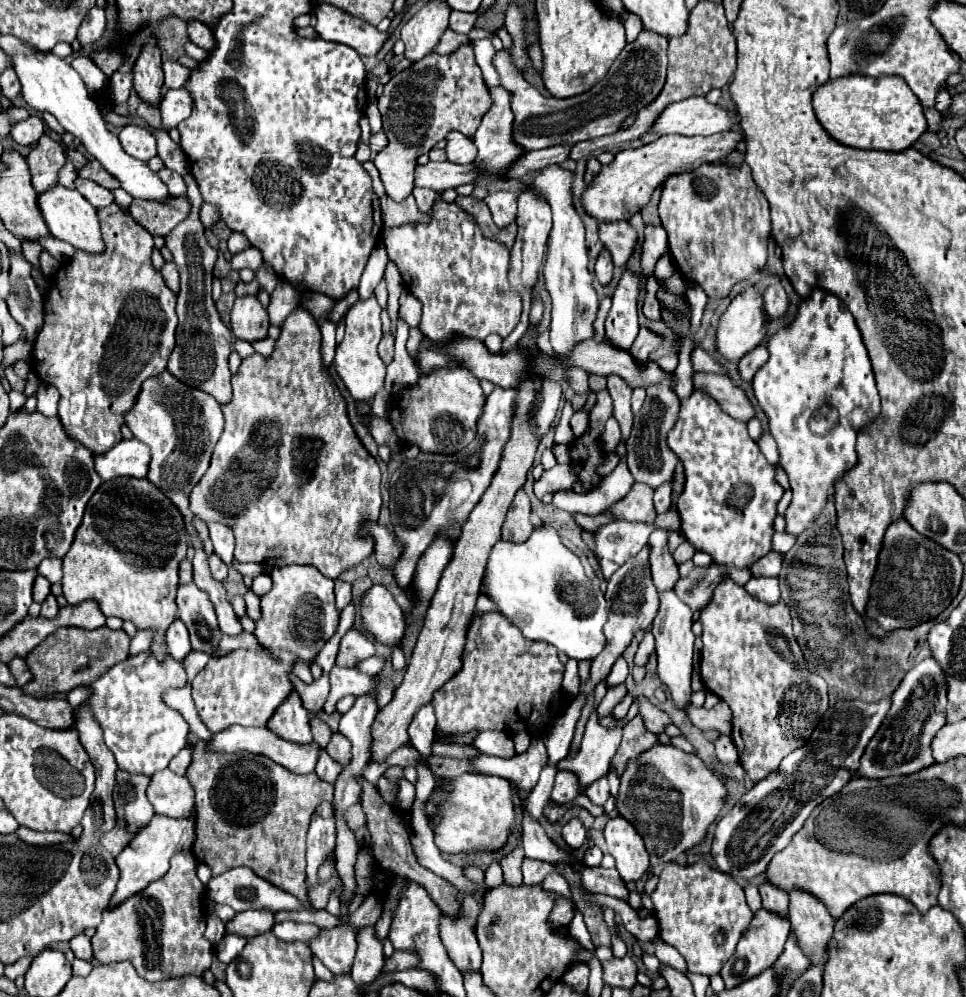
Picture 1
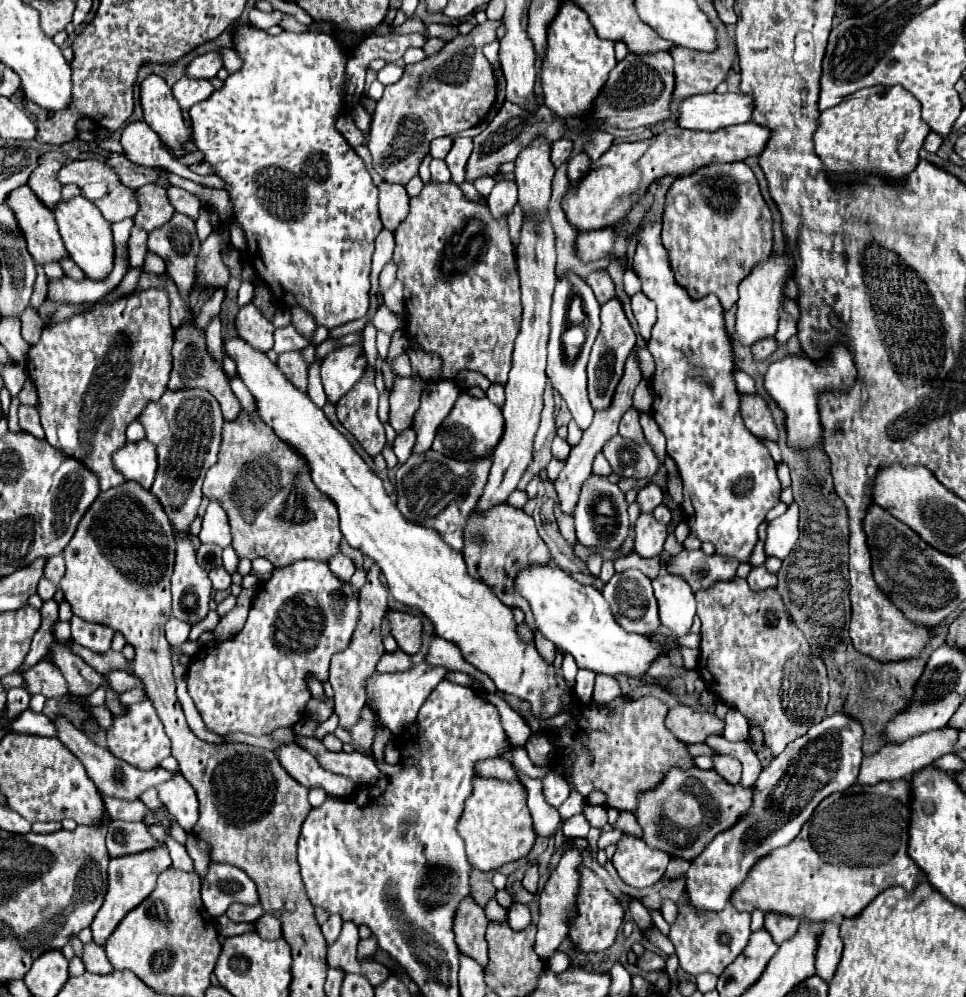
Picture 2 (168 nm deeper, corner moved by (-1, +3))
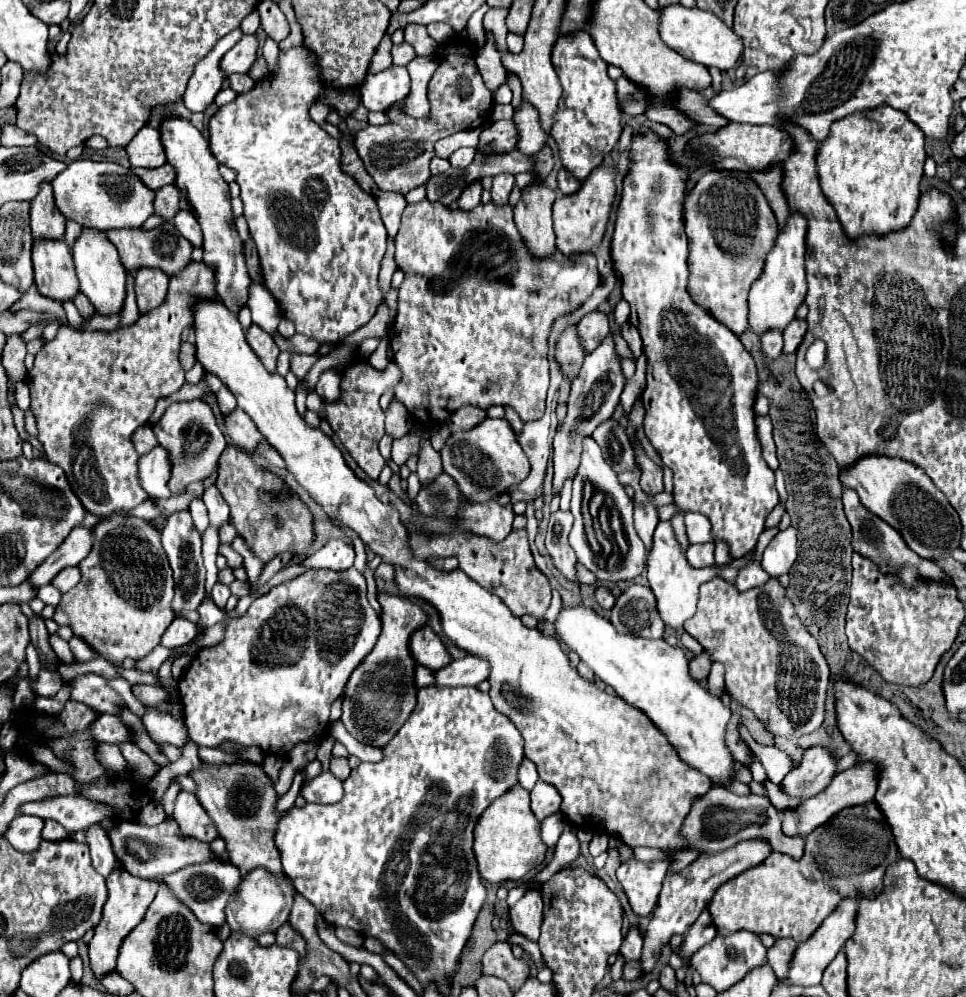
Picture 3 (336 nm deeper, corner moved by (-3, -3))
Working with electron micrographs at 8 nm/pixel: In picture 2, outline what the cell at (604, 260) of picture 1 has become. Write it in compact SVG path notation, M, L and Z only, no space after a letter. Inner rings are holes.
M597 270L597 272L589 274L587 282L589 282L589 286L591 286L591 290L593 290L599 304L605 304L609 298L615 296L613 282L611 282L611 278L609 278L609 274L605 270Z

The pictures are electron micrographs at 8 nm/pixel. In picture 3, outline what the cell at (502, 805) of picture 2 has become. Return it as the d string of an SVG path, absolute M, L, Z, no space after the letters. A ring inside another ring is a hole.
M515 784L509 792L505 792L487 806L483 816L479 816L475 824L473 836L473 852L479 864L479 874L487 882L517 882L545 860L547 846L539 838L539 820L531 812L529 792L519 784Z

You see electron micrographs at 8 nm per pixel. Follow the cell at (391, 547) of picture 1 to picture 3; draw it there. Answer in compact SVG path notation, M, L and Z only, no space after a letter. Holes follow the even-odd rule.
M205 300L203 304L195 306L195 328L197 360L205 370L217 374L229 386L237 398L237 406L251 416L257 430L263 432L267 442L277 448L295 480L311 494L311 498L327 512L329 518L337 520L341 528L353 530L367 548L379 554L385 564L393 566L395 582L403 596L415 596L435 606L441 616L443 632L447 640L457 646L457 650L461 650L465 656L475 656L489 662L491 672L487 682L493 690L493 706L513 720L515 728L521 732L525 740L525 756L537 764L541 780L553 784L559 790L563 798L561 812L569 818L569 822L593 830L611 830L611 834L619 834L627 846L649 846L661 850L687 848L687 842L679 836L679 828L691 808L691 800L695 796L703 796L711 788L711 780L679 758L673 744L645 712L627 704L623 698L599 690L599 686L583 680L569 664L567 654L553 636L543 636L537 628L523 626L523 622L511 614L499 596L475 584L459 568L447 572L435 568L427 558L419 560L409 544L411 532L401 522L399 512L391 504L381 502L375 490L355 476L355 472L347 466L341 448L337 448L337 444L325 436L321 428L309 426L305 422L305 418L295 408L295 390L287 388L287 382L281 374L269 372L261 364L245 340L245 332L237 320L237 314L225 308L219 300Z

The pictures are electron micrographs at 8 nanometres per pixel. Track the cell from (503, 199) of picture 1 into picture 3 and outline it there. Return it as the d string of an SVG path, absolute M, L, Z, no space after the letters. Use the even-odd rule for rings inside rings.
M499 174L493 178L493 188L491 188L491 196L493 196L493 204L495 206L505 206L509 204L509 194L515 186L515 178L513 174Z

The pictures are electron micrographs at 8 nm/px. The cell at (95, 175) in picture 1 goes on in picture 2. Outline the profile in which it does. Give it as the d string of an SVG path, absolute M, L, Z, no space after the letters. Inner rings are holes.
M109 154L107 162L115 168L117 176L121 178L121 182L125 182L125 186L137 190L145 184L153 184L159 180L161 176L161 170L155 170L155 168L145 168L145 166L137 166L133 162L129 162L125 156L121 154Z

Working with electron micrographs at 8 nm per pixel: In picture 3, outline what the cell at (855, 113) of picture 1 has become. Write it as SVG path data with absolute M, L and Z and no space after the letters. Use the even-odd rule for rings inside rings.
M879 106L869 112L855 112L837 120L831 126L827 140L821 142L817 150L817 172L823 194L835 208L839 222L849 238L857 238L867 232L891 232L905 228L917 210L919 200L919 180L923 176L925 154L925 134L923 130L907 120L905 112L891 106Z

